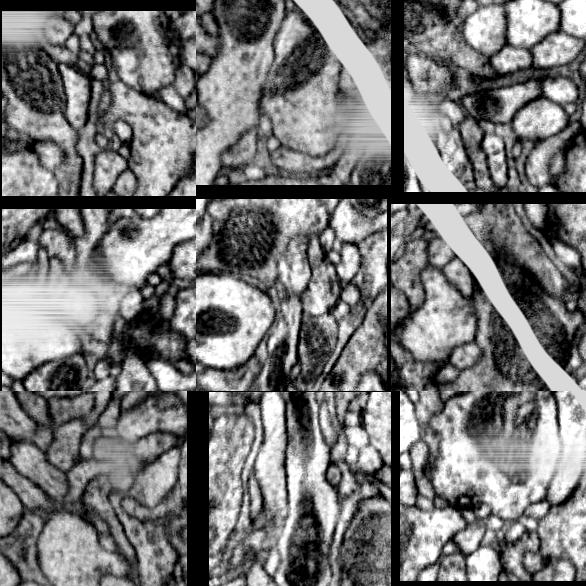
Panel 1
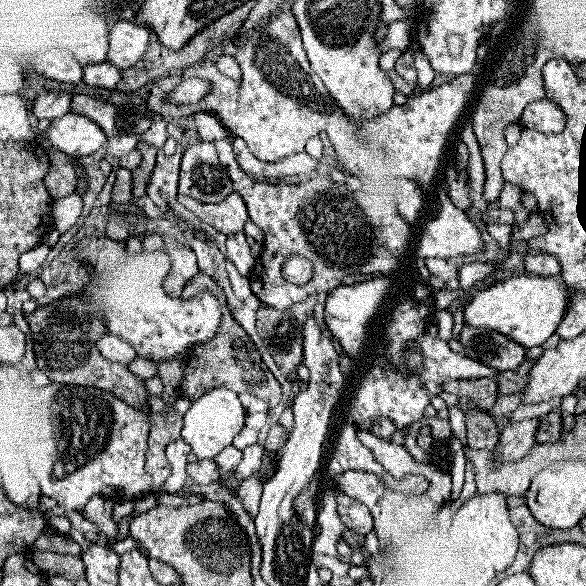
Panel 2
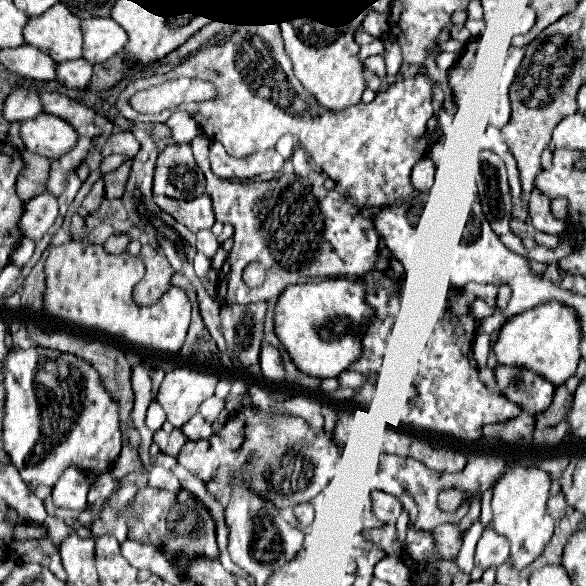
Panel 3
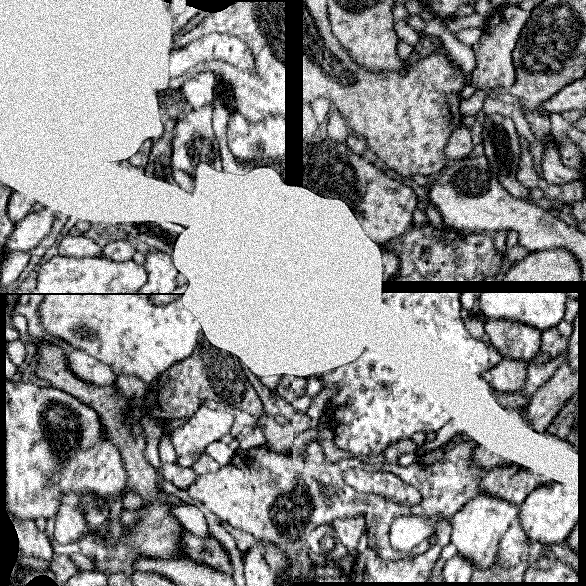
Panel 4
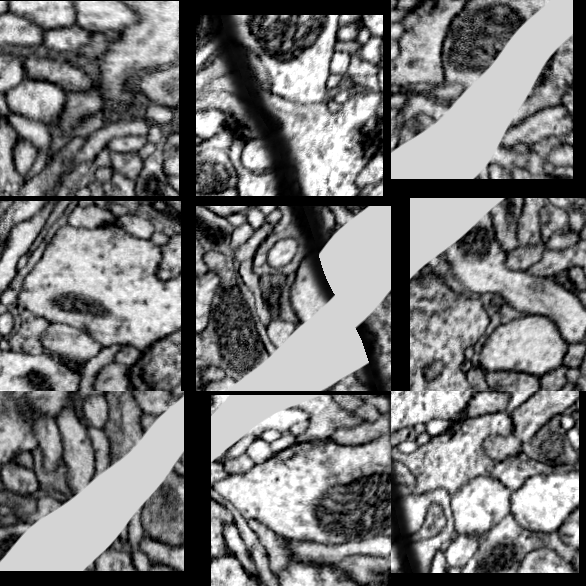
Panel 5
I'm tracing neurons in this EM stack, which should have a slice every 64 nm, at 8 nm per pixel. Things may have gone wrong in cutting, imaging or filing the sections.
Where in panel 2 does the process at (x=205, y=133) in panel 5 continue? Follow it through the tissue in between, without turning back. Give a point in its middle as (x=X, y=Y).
(x=210, y=128)

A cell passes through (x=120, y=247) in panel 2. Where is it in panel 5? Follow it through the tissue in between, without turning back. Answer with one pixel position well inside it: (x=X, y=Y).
(x=96, y=280)

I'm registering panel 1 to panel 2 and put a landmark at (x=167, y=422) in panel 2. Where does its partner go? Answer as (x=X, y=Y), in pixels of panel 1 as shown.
(x=429, y=419)

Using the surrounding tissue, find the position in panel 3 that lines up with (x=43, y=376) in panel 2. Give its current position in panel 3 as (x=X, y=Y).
(x=29, y=343)

